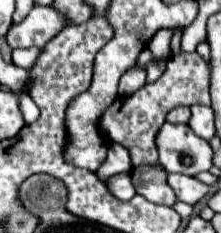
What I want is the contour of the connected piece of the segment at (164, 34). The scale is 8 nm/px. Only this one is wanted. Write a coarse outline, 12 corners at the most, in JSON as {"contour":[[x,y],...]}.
{"contour":[[159,29],[149,41],[155,59],[167,59],[173,29]]}

